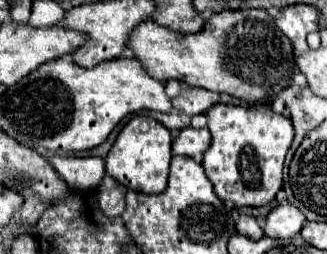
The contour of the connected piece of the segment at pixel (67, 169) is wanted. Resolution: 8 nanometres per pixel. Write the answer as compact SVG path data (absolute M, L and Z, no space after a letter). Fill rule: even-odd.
M52 158L52 166L74 190L92 190L104 176L104 160L100 158Z

